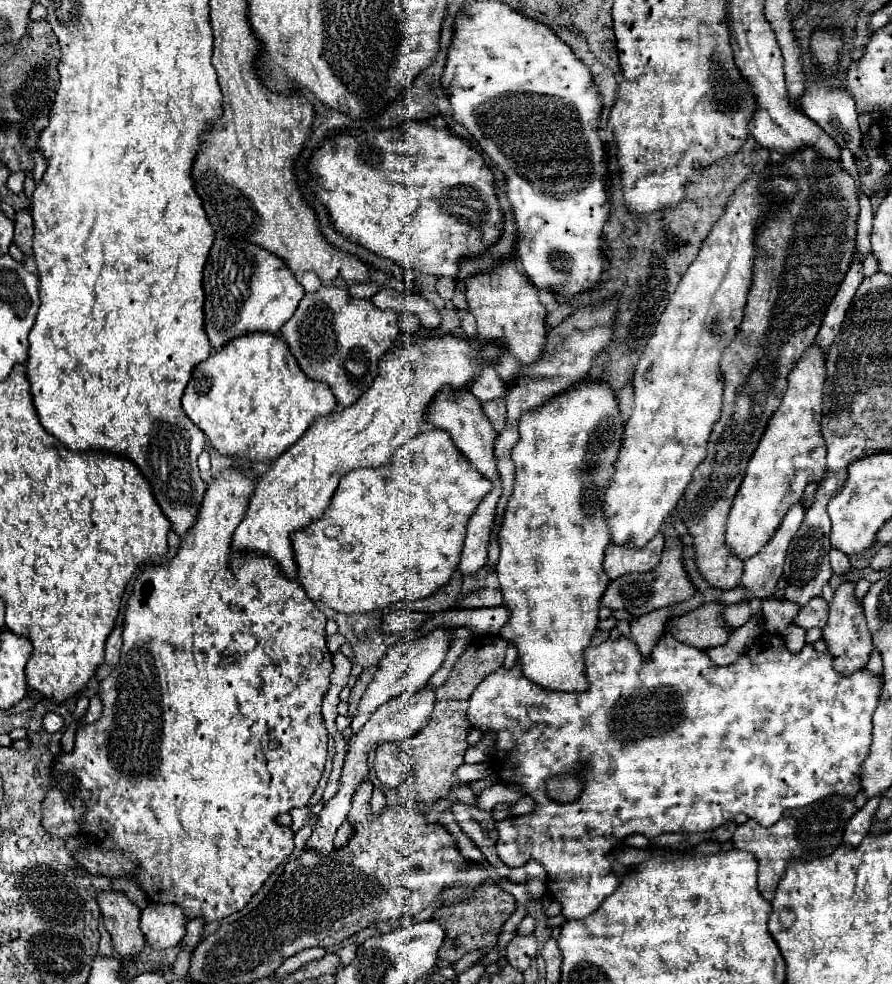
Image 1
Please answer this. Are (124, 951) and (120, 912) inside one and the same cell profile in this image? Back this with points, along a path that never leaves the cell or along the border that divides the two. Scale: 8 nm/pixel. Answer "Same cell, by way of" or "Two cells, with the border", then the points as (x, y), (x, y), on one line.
Same cell, by way of (122, 932)

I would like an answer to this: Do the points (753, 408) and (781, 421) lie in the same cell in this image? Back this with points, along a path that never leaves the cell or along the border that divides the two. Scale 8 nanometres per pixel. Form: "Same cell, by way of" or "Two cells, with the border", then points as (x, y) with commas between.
Two cells, with the border (754, 452), (770, 418), (776, 413), (778, 406), (780, 406), (786, 391), (787, 380)

